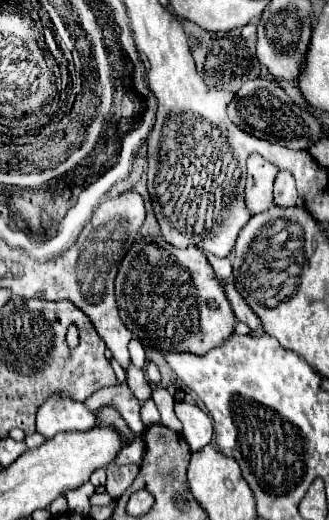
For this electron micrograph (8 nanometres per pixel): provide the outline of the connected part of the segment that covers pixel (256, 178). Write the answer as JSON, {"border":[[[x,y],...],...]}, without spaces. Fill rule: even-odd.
{"border":[[[254,153],[248,157],[246,171],[246,189],[244,189],[244,205],[250,215],[260,215],[272,205],[272,183],[278,169],[262,155]]]}

